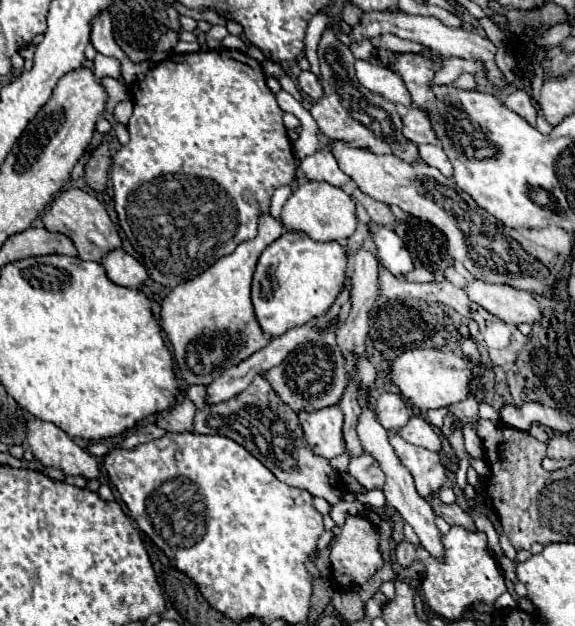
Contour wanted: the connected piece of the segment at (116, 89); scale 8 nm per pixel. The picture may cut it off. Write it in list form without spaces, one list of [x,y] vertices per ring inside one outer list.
[[[102,78],[102,84],[108,92],[108,106],[106,106],[106,112],[114,112],[114,106],[122,100],[130,100],[130,88],[124,86],[120,80],[116,78]]]

